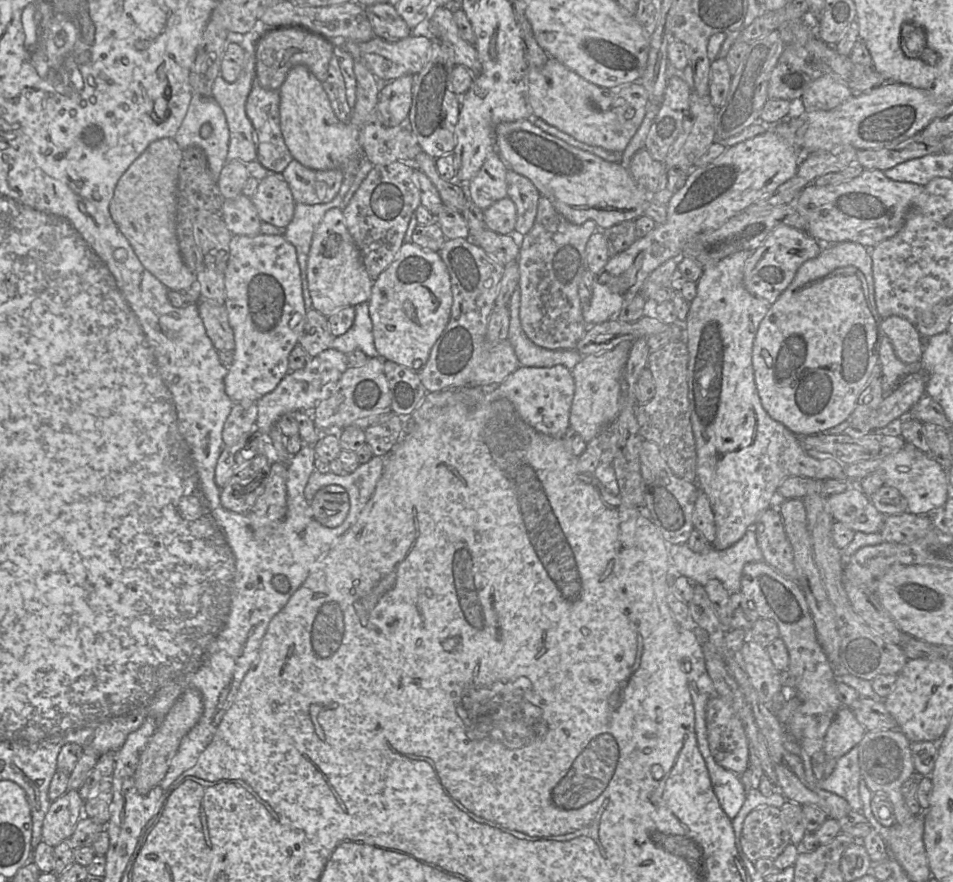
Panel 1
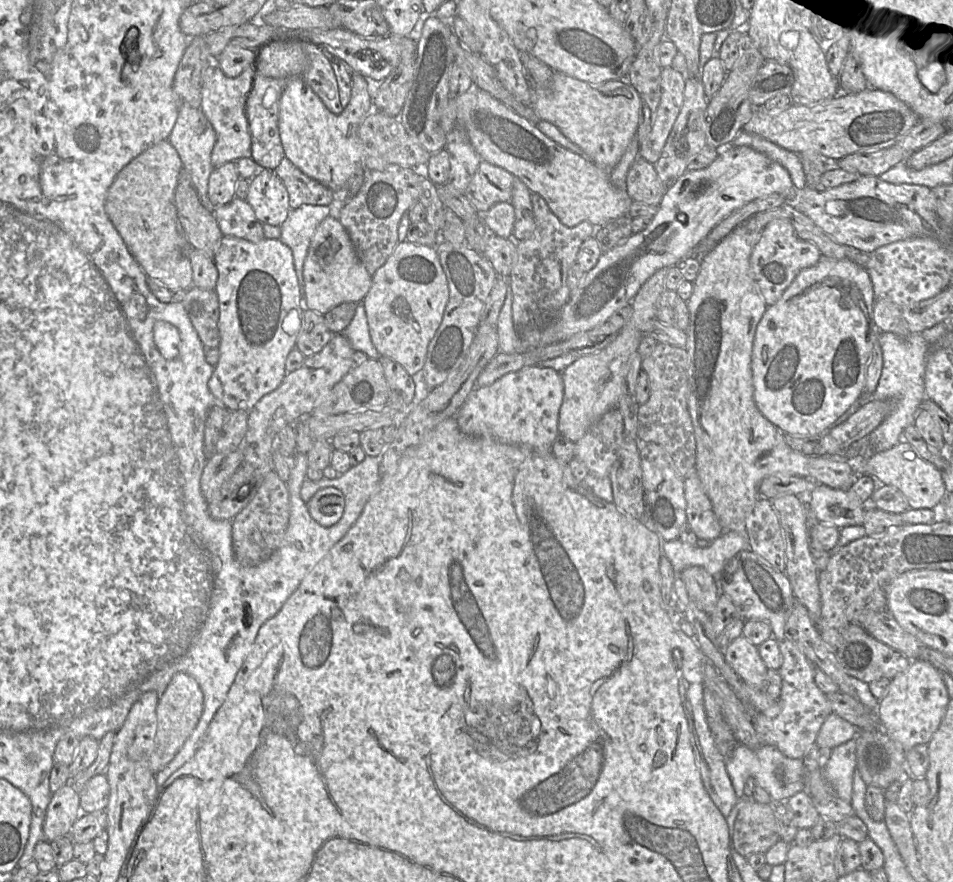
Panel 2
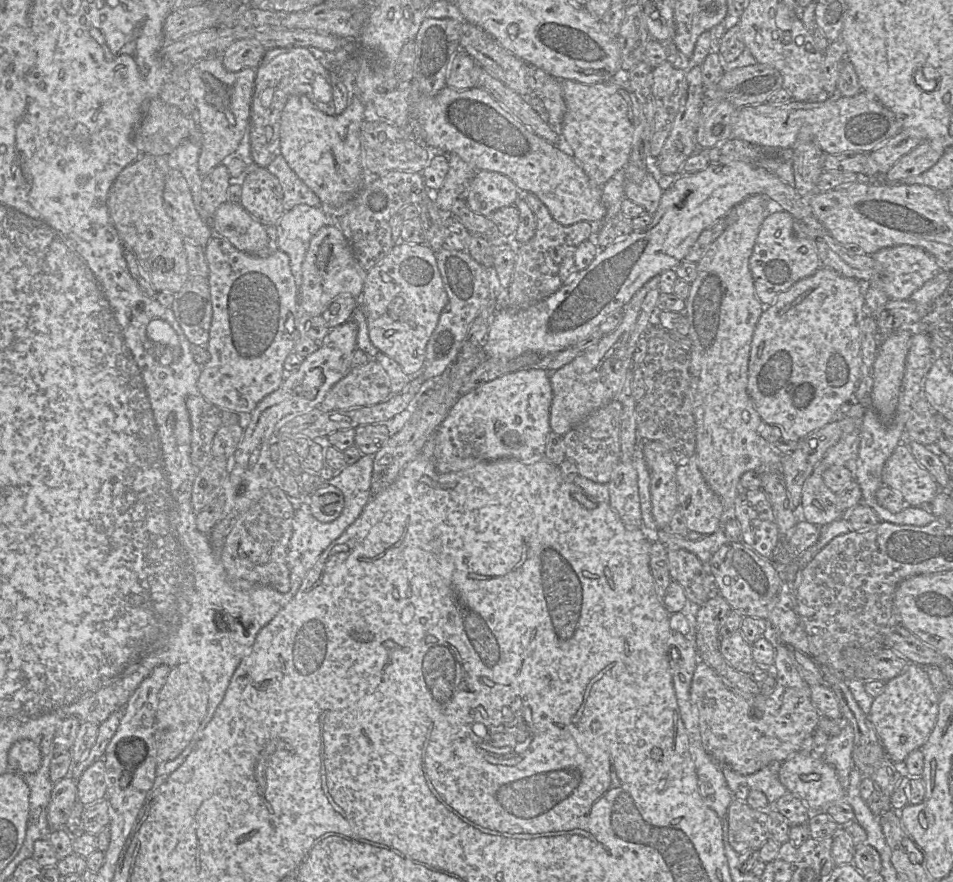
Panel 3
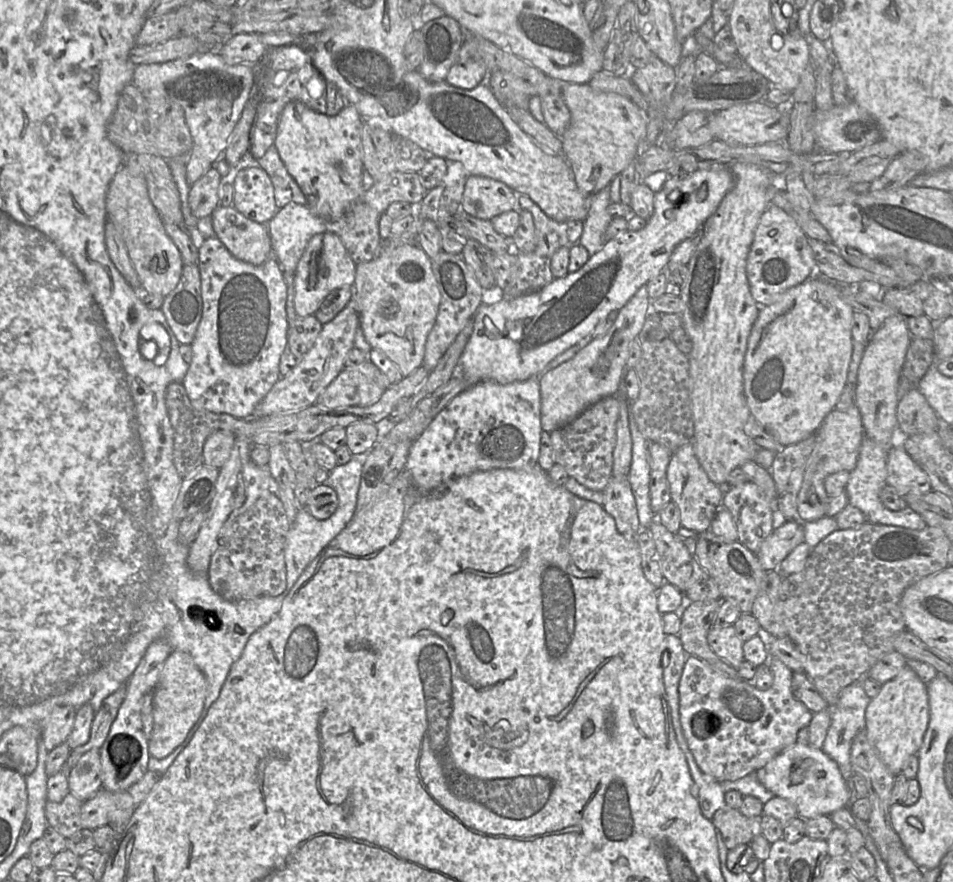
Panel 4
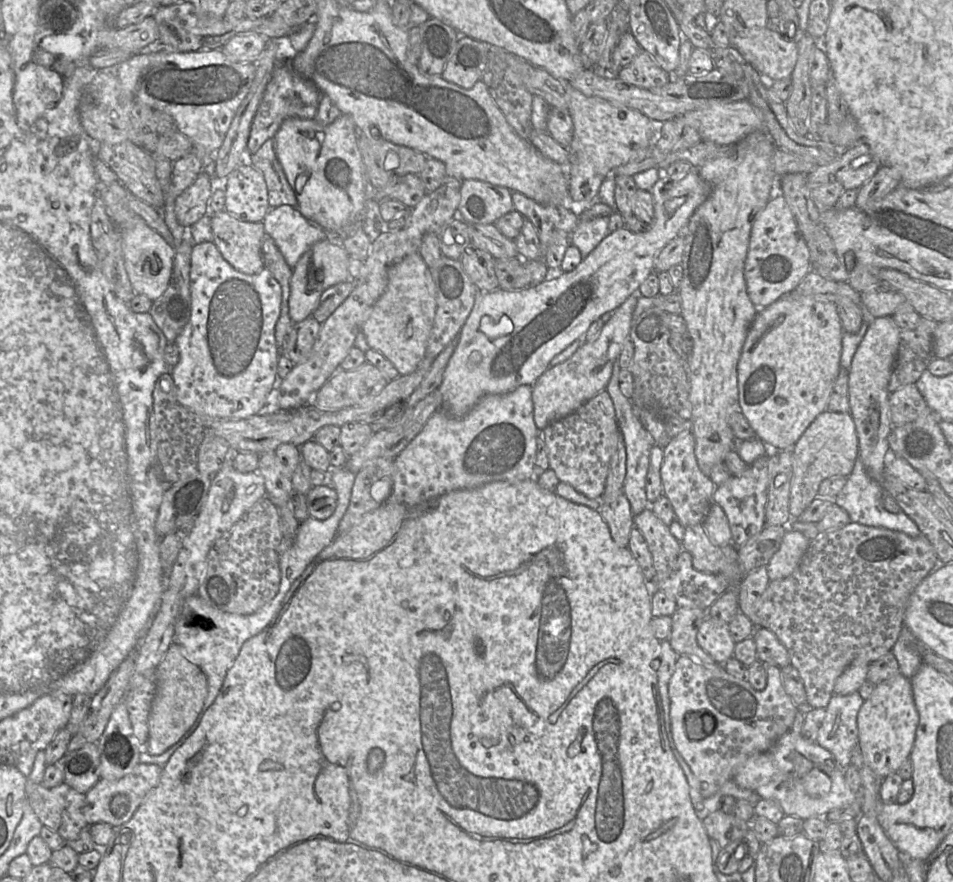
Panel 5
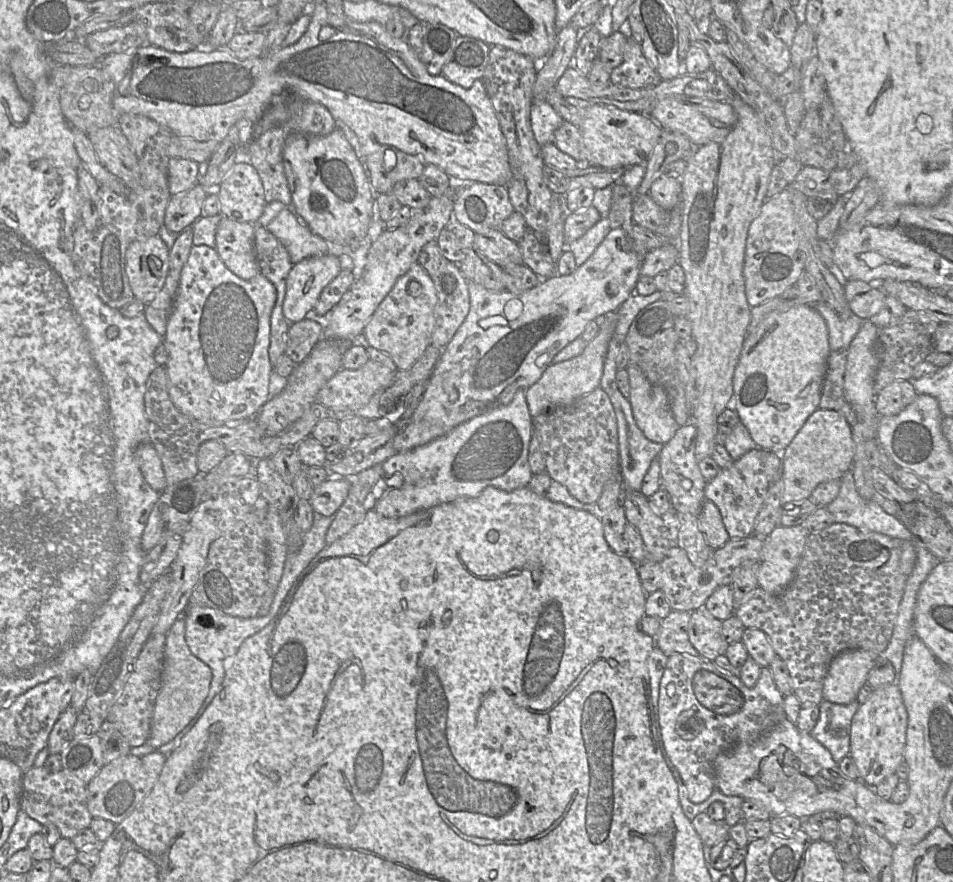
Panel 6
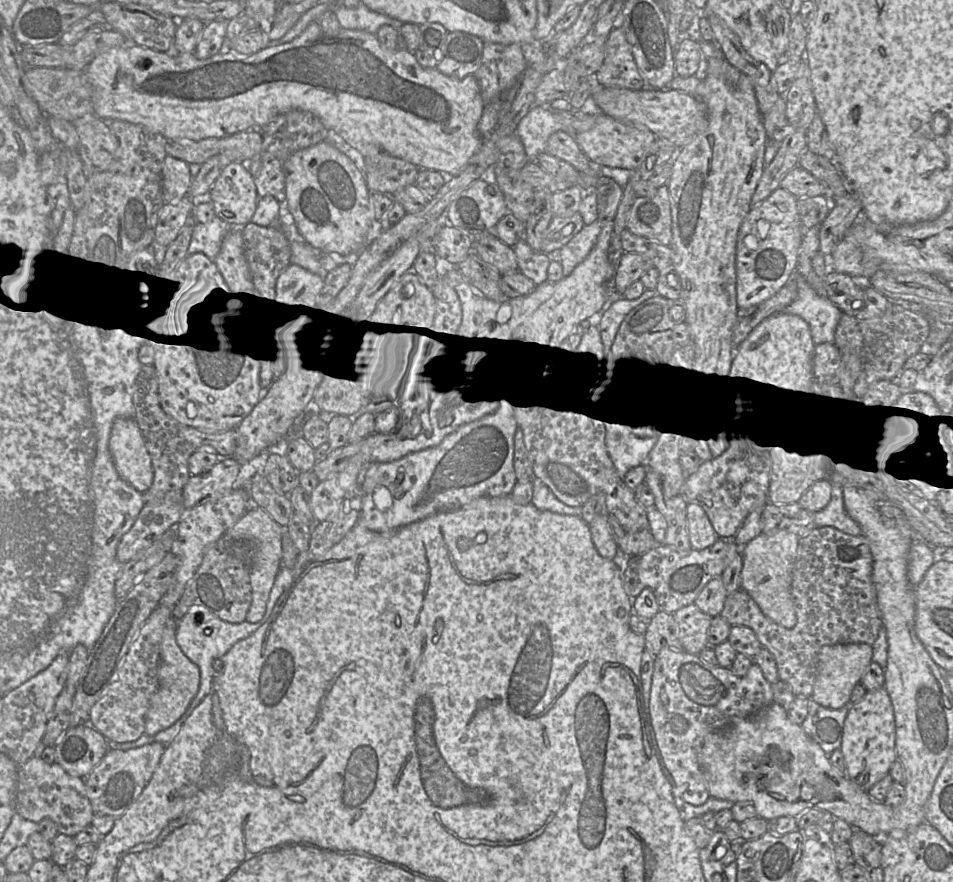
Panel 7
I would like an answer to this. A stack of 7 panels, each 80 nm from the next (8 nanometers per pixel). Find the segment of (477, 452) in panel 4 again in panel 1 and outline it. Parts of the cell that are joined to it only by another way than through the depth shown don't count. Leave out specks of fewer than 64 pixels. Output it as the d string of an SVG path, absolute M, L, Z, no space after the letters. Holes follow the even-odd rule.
M563 365L552 367L521 366L504 381L489 389L492 401L507 400L518 417L536 431L562 438L570 428L570 409L575 392L572 371Z

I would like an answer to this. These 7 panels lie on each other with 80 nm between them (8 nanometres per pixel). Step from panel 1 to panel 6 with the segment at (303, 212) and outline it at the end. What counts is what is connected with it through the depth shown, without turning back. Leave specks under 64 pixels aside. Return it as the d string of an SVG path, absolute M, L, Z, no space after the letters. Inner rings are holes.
M292 205L282 209L266 226L286 248L292 264L322 255L337 256L342 253L351 255L354 246L342 246L326 241L314 234L308 225L295 213Z

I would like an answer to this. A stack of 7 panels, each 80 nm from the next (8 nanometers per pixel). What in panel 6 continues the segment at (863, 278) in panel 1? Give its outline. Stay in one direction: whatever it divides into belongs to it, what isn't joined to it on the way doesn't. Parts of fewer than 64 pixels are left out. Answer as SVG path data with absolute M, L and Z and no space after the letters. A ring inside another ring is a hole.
M807 304L797 305L787 311L770 312L753 332L748 332L743 343L739 361L733 377L733 402L734 409L739 415L741 423L747 428L757 448L776 452L782 459L785 449L803 427L807 419L819 409L822 395L823 382L827 371L828 357L831 353L827 324L823 316L812 306Z

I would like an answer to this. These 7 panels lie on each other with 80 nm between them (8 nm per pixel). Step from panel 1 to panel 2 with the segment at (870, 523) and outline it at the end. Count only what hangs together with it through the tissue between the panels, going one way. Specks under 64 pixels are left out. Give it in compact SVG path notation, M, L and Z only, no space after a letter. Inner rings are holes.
M818 484L811 492L809 508L819 523L837 528L856 525L864 521L866 508L853 492Z

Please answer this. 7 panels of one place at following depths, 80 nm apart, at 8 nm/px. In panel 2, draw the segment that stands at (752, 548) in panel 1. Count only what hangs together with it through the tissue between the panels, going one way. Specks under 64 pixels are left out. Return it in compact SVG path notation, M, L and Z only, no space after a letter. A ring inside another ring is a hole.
M744 522L734 527L733 531L723 531L705 547L691 545L680 539L662 542L663 553L677 575L687 567L699 566L716 579L720 579L726 563L732 557L740 551L749 549Z

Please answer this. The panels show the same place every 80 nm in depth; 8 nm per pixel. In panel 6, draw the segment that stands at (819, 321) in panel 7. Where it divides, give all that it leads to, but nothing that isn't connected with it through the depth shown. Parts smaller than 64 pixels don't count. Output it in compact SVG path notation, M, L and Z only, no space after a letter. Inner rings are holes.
M818 302L812 306L825 319L831 352L847 350L864 322L868 321L854 315L851 310L839 314L826 302Z

